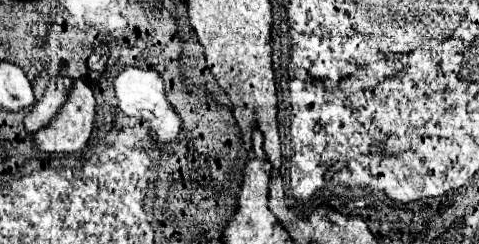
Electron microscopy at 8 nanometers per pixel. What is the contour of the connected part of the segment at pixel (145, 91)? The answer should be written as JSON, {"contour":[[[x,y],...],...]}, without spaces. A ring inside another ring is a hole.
{"contour":[[[127,67],[127,69],[123,69],[115,77],[113,87],[115,87],[117,101],[119,101],[117,109],[121,113],[125,113],[125,115],[147,119],[149,125],[151,125],[151,129],[153,129],[153,133],[155,133],[155,141],[157,143],[169,143],[169,141],[173,141],[181,133],[181,119],[177,117],[177,113],[167,103],[163,81],[161,81],[161,75],[157,71]]]}

